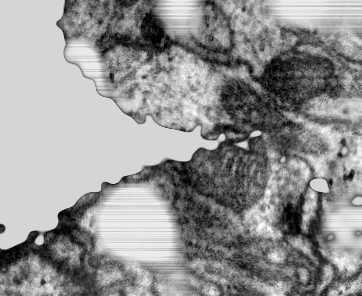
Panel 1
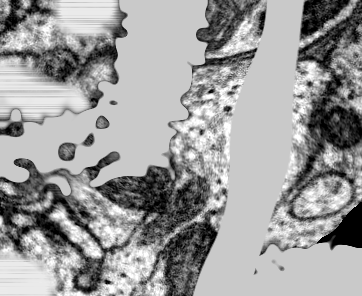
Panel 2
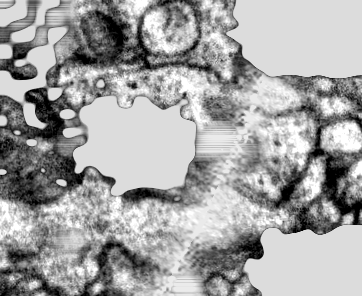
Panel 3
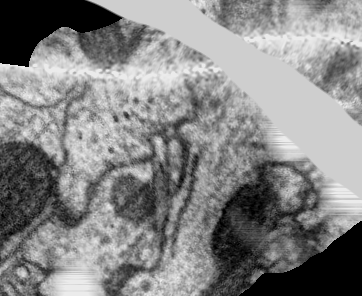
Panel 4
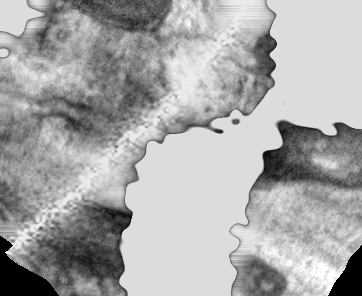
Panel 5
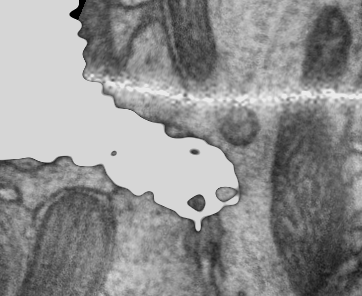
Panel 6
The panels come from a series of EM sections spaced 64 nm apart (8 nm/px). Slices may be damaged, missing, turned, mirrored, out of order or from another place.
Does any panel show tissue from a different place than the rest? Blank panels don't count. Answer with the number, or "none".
none

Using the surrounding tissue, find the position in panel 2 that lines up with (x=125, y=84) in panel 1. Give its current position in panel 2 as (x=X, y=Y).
(x=235, y=74)

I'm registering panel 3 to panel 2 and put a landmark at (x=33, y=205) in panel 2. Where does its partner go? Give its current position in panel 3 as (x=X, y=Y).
(x=317, y=214)

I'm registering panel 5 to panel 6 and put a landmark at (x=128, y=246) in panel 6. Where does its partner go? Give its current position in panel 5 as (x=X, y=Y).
(x=109, y=40)

